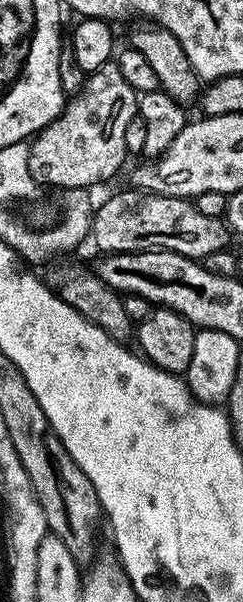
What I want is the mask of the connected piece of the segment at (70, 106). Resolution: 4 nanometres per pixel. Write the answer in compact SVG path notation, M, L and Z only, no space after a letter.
M117 60L104 62L98 70L85 78L81 93L67 100L62 113L50 125L44 126L29 142L29 170L39 186L55 185L62 191L82 191L89 185L98 185L116 176L126 161L126 136L130 133L130 124L138 117L138 98L132 87L128 87L124 75L120 75Z

